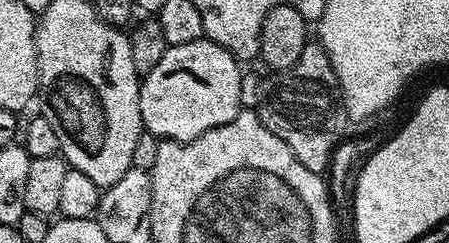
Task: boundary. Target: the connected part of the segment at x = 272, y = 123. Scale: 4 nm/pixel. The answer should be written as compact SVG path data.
M308 41L301 57L297 57L297 65L289 65L289 69L268 74L262 80L259 89L259 106L257 113L261 117L261 125L269 129L269 133L277 133L289 149L293 149L293 157L309 169L309 173L323 175L331 164L335 148L344 141L348 134L347 110L343 107L343 90L339 87L339 78L327 56L327 50L318 41Z

